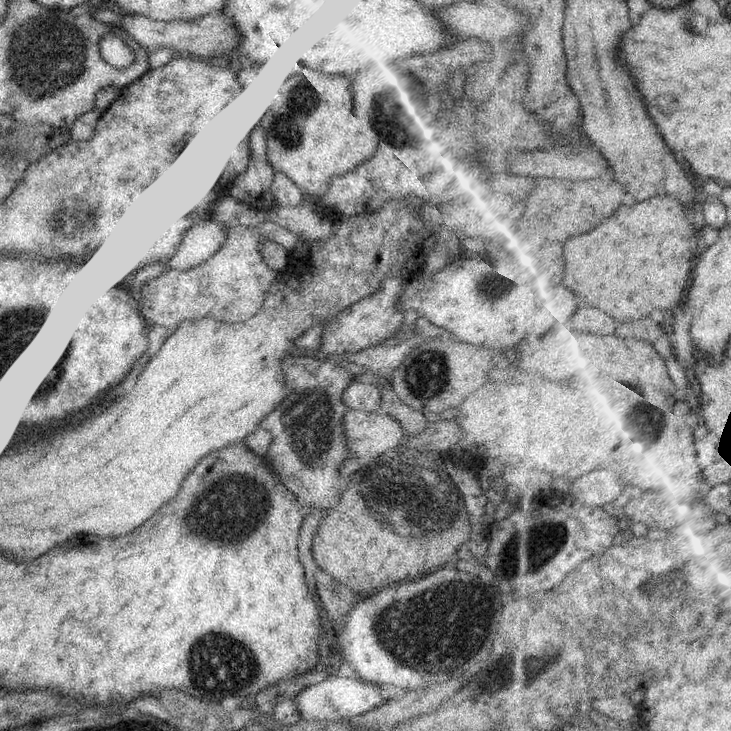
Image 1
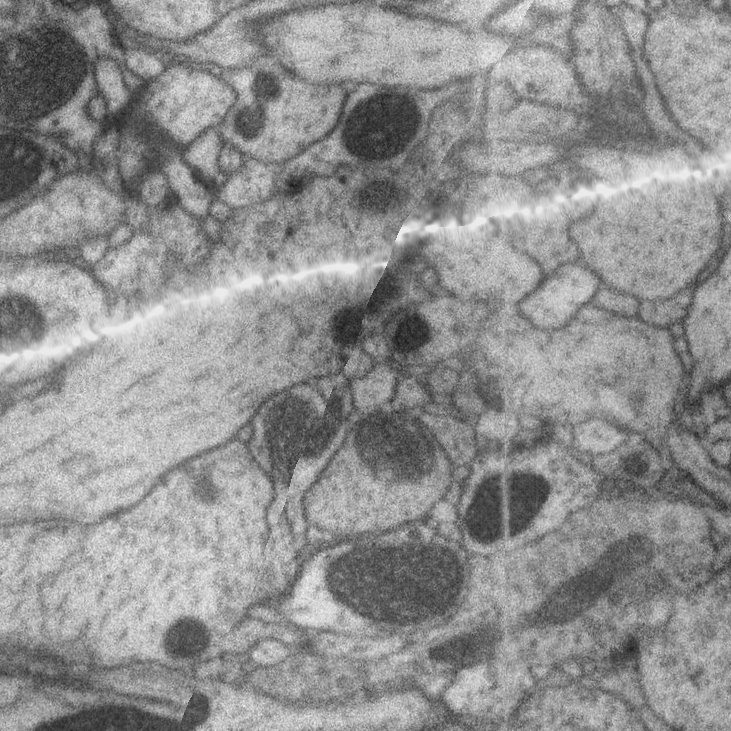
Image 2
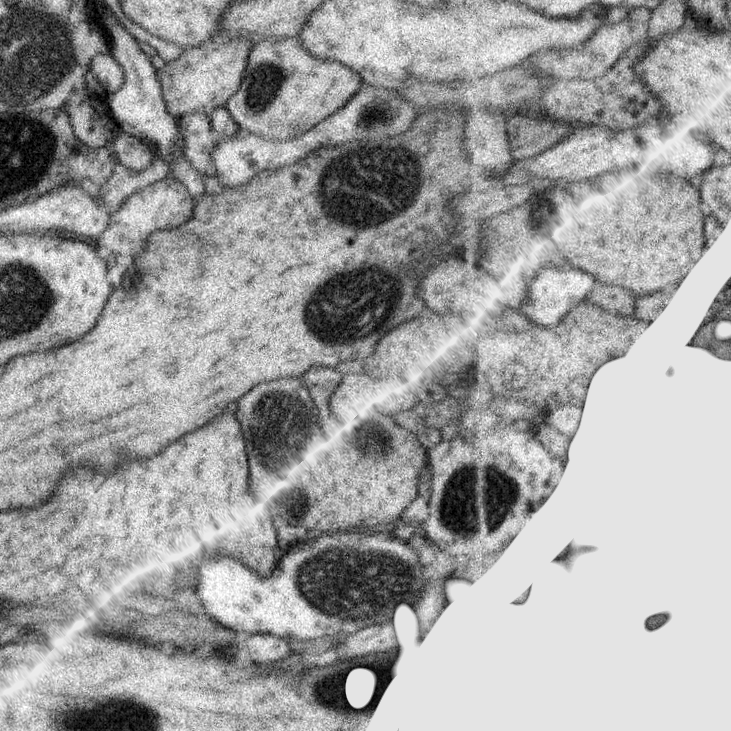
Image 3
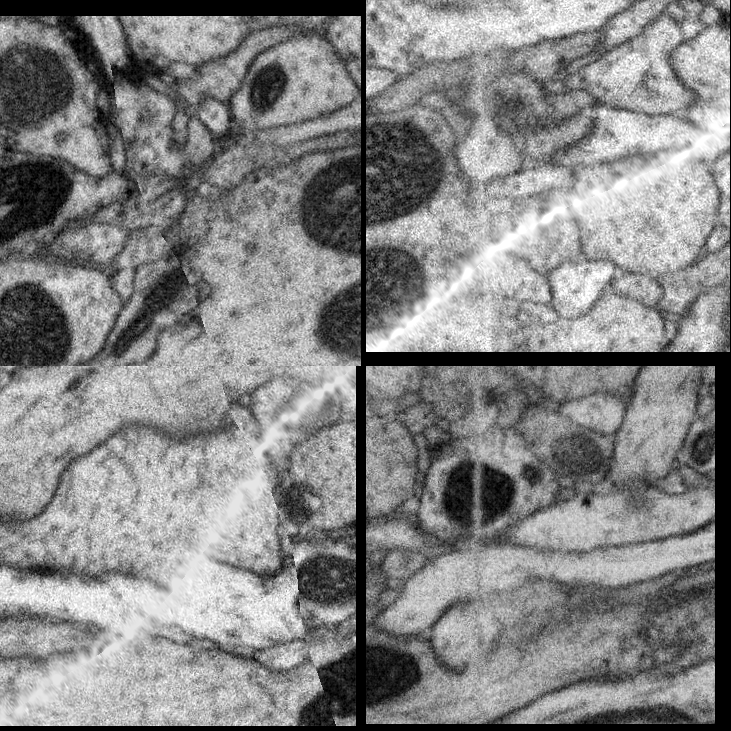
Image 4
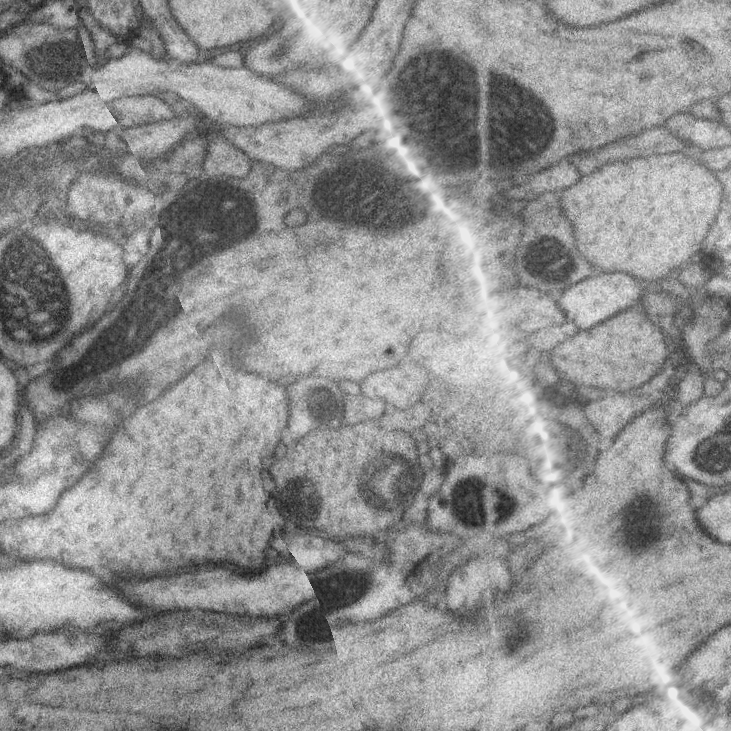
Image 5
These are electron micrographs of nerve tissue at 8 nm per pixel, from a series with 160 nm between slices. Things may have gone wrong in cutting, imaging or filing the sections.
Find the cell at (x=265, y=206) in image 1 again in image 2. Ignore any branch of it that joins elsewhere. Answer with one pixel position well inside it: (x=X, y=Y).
(x=202, y=155)

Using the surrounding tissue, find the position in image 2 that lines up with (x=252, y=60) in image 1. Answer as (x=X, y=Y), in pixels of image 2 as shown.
(x=232, y=67)

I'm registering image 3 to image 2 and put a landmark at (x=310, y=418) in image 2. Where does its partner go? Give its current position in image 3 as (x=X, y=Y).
(x=290, y=400)

